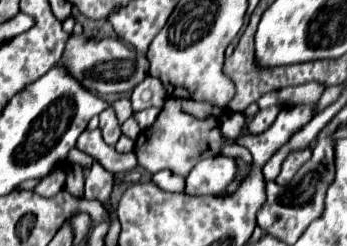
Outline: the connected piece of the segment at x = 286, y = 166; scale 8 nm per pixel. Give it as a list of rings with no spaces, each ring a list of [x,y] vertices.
[[[309,148],[293,150],[293,152],[285,158],[285,162],[281,164],[281,172],[279,172],[279,176],[275,178],[275,182],[277,182],[279,186],[287,184],[287,182],[293,178],[293,174],[299,170],[299,166],[309,160],[309,156],[311,156],[311,150],[309,150]]]

